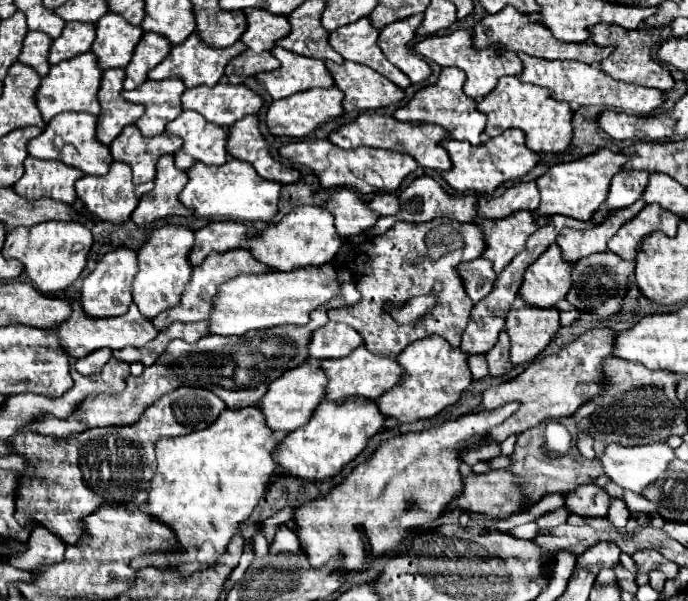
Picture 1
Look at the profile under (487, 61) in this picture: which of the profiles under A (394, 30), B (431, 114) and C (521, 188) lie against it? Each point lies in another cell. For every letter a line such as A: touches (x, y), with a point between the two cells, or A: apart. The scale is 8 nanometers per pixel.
A: touches (418, 54)
B: touches (464, 82)
C: apart

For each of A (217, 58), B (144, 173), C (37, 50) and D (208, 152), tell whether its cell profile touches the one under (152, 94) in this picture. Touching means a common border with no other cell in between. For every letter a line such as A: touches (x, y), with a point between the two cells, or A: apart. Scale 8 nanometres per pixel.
A: touches (178, 81)
B: touches (146, 136)
C: apart
D: touches (172, 120)

